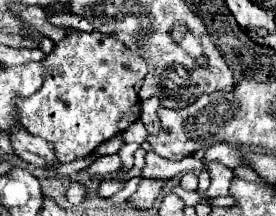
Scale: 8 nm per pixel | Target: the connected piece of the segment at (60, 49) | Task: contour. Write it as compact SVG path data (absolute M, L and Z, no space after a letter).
M70 30L70 34L54 46L54 52L42 60L42 64L48 70L42 88L28 98L16 98L16 106L22 116L22 126L30 134L54 144L58 162L66 164L74 162L76 158L88 156L92 150L96 150L98 144L116 136L118 132L124 132L132 122L138 120L140 98L134 90L134 84L146 76L147 64L136 52L126 48L118 36L102 34L98 30L90 34Z

